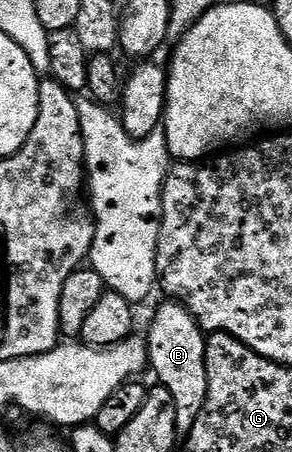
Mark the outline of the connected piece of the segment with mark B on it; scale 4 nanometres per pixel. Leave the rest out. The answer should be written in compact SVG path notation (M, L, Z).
M164 301L164 306L151 318L151 327L145 331L147 360L150 369L155 369L158 385L169 388L173 405L177 408L177 435L185 436L193 428L201 408L207 399L207 365L205 332L195 323L195 318L180 302Z

